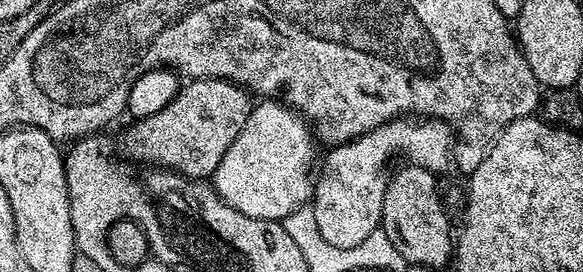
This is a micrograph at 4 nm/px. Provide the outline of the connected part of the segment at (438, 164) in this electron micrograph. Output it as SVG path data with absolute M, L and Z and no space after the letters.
M401 118L386 122L366 134L362 134L354 141L329 147L327 151L328 157L324 160L324 173L321 174L320 180L318 176L314 184L314 211L318 230L323 234L326 242L330 242L330 246L349 248L358 246L358 242L362 242L369 234L380 228L382 198L386 198L386 188L390 179L388 163L391 160L400 159L400 162L417 164L431 172L443 174L447 170L448 164L450 168L454 160L454 133L442 120Z

